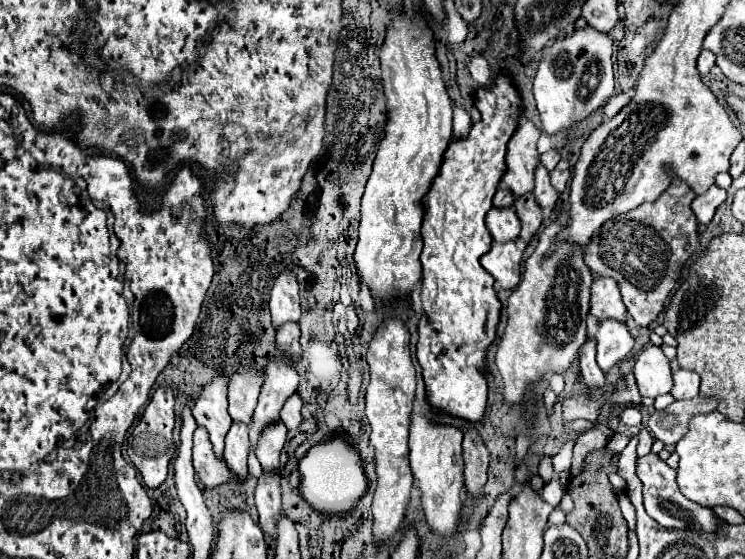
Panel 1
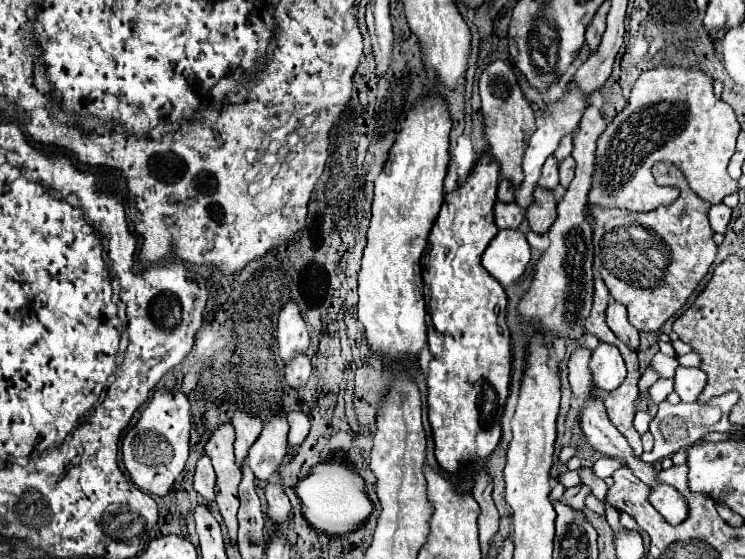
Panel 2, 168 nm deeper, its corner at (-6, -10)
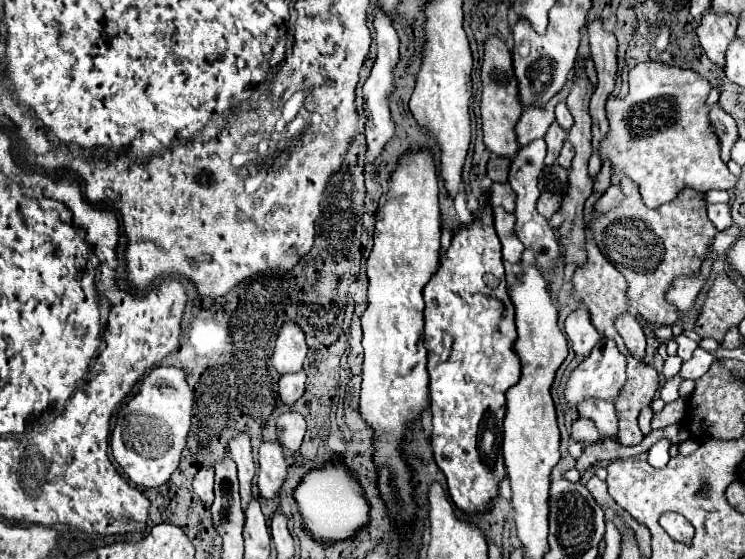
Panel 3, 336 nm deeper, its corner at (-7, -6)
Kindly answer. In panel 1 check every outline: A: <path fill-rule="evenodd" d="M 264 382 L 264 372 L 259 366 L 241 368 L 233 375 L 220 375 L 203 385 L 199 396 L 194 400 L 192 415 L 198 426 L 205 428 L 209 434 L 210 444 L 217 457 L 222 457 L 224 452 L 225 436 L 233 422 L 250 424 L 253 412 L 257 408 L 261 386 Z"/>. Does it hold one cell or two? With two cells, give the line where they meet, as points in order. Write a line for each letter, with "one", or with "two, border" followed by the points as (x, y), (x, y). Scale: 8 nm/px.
A: two, border (230, 376), (227, 385), (227, 412), (233, 421)

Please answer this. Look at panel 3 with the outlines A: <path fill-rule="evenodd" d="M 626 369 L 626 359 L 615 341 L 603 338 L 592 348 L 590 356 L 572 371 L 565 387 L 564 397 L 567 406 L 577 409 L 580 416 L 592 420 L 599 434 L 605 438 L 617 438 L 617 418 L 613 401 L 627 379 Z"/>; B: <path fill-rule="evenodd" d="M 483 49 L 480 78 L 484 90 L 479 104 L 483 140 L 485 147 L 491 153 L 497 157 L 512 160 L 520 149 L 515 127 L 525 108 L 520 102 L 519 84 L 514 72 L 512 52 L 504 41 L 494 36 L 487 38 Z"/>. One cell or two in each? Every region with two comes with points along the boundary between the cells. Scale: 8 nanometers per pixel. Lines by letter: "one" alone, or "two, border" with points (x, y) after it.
A: two, border (612, 402), (604, 398), (591, 396), (584, 398), (574, 407)
B: one

